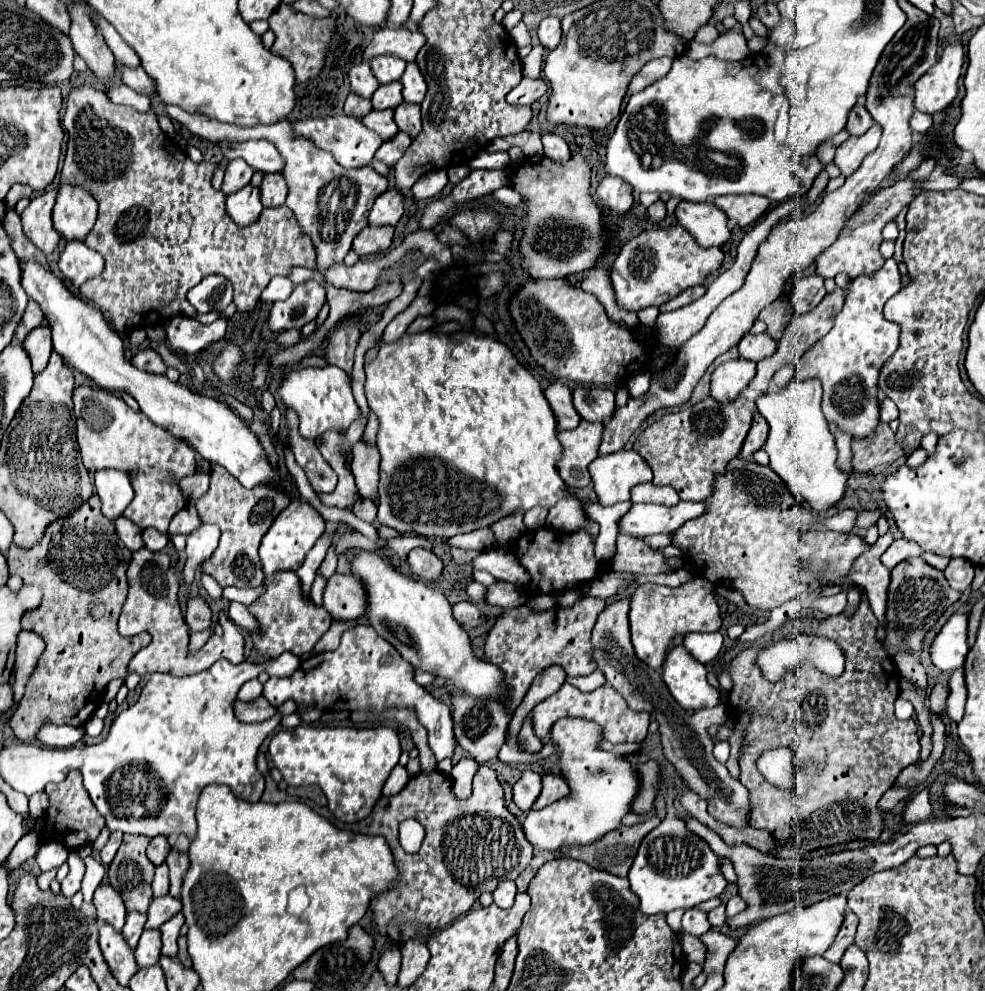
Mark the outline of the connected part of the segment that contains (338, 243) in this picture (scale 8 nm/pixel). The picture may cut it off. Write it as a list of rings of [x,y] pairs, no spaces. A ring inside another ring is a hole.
[[[167,106],[167,114],[173,120],[179,120],[181,124],[185,124],[193,134],[199,134],[207,140],[227,140],[227,142],[241,142],[241,140],[259,140],[259,138],[267,138],[269,142],[275,144],[275,148],[279,150],[279,154],[285,160],[285,170],[283,176],[287,180],[289,186],[289,194],[287,194],[287,206],[293,210],[297,222],[301,224],[301,228],[307,232],[307,236],[313,240],[315,244],[315,252],[317,252],[317,270],[319,272],[327,272],[327,268],[343,262],[345,254],[351,250],[353,238],[357,236],[357,232],[361,228],[365,228],[367,224],[367,214],[375,202],[375,198],[379,194],[383,194],[387,190],[387,178],[377,174],[373,170],[373,166],[361,166],[361,168],[343,168],[335,162],[333,154],[327,154],[325,150],[319,150],[313,142],[307,142],[307,138],[299,138],[293,130],[291,130],[291,122],[283,120],[283,122],[275,122],[269,126],[255,126],[255,128],[239,128],[239,126],[231,126],[231,124],[219,124],[215,120],[207,120],[205,116],[201,118],[199,114],[187,114],[177,106]],[[323,194],[331,194],[329,200],[329,214],[333,210],[333,226],[329,226],[327,220],[327,240],[323,240],[321,236],[321,196]]]

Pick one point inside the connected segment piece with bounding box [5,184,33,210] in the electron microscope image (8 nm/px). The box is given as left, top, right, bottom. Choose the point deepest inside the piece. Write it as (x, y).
(18, 191)

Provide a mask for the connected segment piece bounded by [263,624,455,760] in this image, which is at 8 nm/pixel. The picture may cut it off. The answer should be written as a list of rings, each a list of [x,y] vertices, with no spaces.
[[[357,624],[349,628],[337,650],[307,658],[289,678],[269,678],[263,696],[279,708],[287,700],[295,700],[297,708],[317,710],[363,710],[383,712],[387,708],[411,708],[419,722],[427,728],[429,746],[437,760],[451,758],[455,750],[453,722],[449,704],[433,698],[421,684],[415,682],[415,668],[401,658],[401,654],[371,630],[371,624]]]

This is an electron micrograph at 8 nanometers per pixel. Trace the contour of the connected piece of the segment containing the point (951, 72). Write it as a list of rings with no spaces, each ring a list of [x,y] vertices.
[[[951,44],[943,50],[939,62],[915,82],[915,108],[919,112],[935,114],[939,110],[945,110],[955,100],[963,70],[963,58],[963,46]]]

